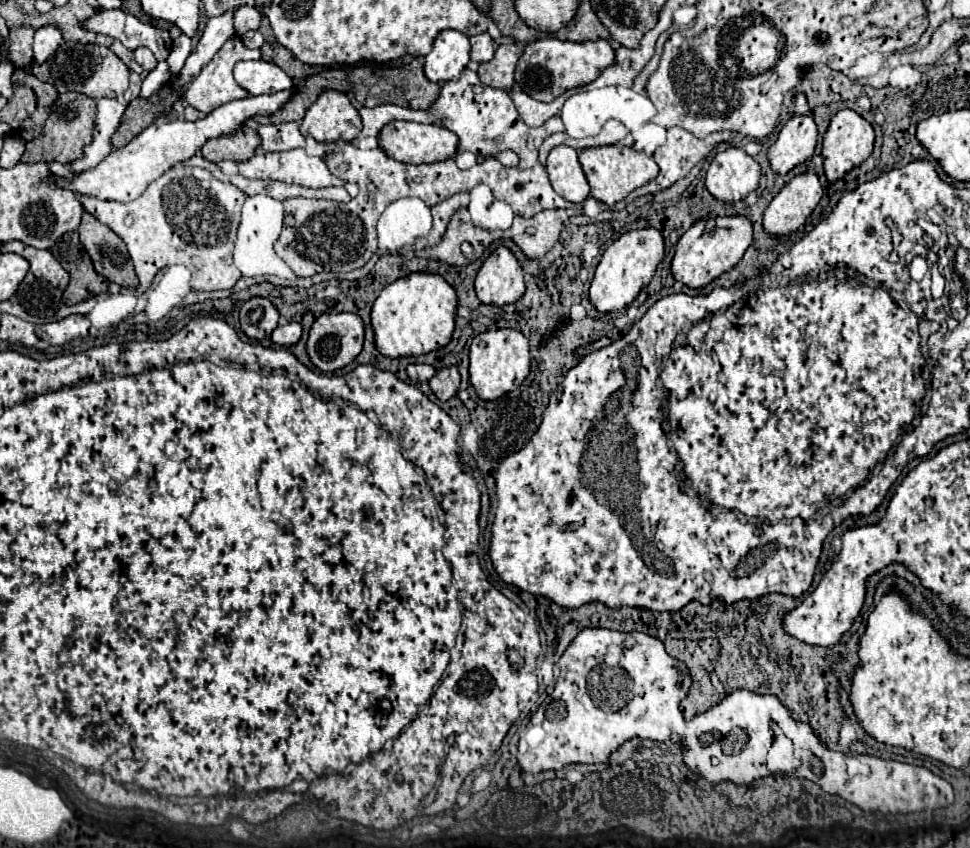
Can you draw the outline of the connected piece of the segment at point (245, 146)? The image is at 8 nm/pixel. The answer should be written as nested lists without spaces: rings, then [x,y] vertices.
[[[242,126],[232,136],[222,136],[216,140],[208,140],[202,148],[202,156],[210,162],[220,160],[234,160],[234,162],[246,162],[246,158],[252,158],[258,148],[258,132],[254,126]]]

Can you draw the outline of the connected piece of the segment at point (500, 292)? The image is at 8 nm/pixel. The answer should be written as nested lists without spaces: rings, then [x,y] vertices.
[[[498,246],[476,276],[476,296],[482,304],[514,304],[524,294],[524,272],[506,246]]]

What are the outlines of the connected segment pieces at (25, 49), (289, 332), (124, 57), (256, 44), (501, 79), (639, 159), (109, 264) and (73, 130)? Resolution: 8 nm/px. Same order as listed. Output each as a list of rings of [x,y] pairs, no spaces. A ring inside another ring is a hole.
[[[30,26],[10,28],[8,58],[18,70],[28,68],[32,62],[32,36],[34,36],[34,28]]]
[[[286,322],[280,324],[274,332],[272,332],[272,342],[278,346],[294,346],[302,336],[302,326],[298,322]]]
[[[114,40],[112,42],[112,46],[110,46],[110,50],[132,70],[132,72],[136,72],[136,74],[140,74],[142,72],[142,66],[138,64],[138,62],[134,62],[134,54],[126,48],[126,46],[122,46],[118,40]]]
[[[250,30],[250,32],[242,34],[240,38],[246,48],[262,48],[262,44],[264,44],[264,36],[258,30]]]
[[[506,44],[500,46],[490,62],[484,62],[478,66],[478,76],[486,86],[498,88],[498,90],[510,90],[514,84],[514,70],[516,62],[522,56],[522,48],[518,44]]]
[[[614,144],[614,146],[586,148],[578,154],[578,158],[580,158],[584,174],[588,178],[588,184],[590,184],[590,196],[608,206],[614,206],[616,202],[626,198],[632,190],[644,186],[646,182],[650,182],[658,176],[658,164],[654,162],[652,156],[638,152],[634,148],[626,148],[626,146]]]
[[[88,212],[82,216],[78,234],[100,276],[126,288],[138,286],[134,264],[128,256],[124,240],[118,234],[114,234],[106,224],[98,222]]]
[[[64,92],[60,98],[54,102],[50,118],[44,124],[44,130],[40,138],[32,140],[26,144],[24,160],[26,162],[52,162],[58,160],[62,164],[70,164],[74,160],[80,160],[82,148],[92,142],[92,130],[94,130],[94,120],[96,120],[96,102],[88,98],[86,94],[80,92]]]

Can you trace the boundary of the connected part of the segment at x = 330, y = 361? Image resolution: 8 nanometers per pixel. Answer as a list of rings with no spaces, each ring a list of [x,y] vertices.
[[[322,314],[314,320],[308,336],[308,356],[320,372],[336,372],[350,364],[362,350],[364,324],[358,314]]]

